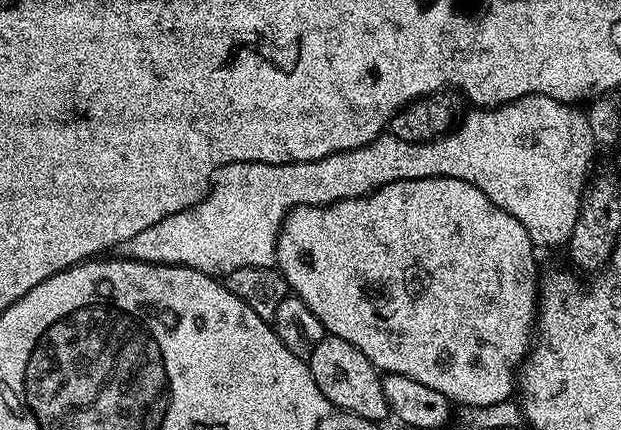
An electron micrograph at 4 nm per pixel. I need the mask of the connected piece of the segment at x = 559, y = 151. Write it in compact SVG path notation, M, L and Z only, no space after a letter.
M531 94L525 98L519 98L513 102L506 103L505 106L495 108L476 108L471 111L473 114L465 113L462 121L456 129L443 134L441 138L436 138L432 142L407 142L401 138L396 138L390 132L385 132L379 138L375 138L370 144L362 148L347 150L341 154L331 154L322 160L310 160L309 162L295 162L294 164L262 164L261 162L235 162L220 166L218 172L212 177L212 186L208 190L201 202L186 208L182 212L174 212L174 216L166 216L166 220L158 220L152 228L146 228L146 232L138 232L126 244L127 257L138 260L139 262L157 262L163 266L189 266L203 274L213 276L227 276L238 268L266 268L267 266L276 266L276 245L280 228L284 225L284 218L296 206L329 206L335 202L341 202L347 198L367 198L368 195L382 188L386 184L394 184L398 180L422 180L423 178L453 178L454 180L466 180L466 184L474 184L485 194L490 201L498 204L502 212L510 212L514 220L518 220L526 228L533 246L543 248L543 246L563 247L568 241L568 237L574 232L574 224L578 224L580 215L580 205L584 199L584 188L590 181L588 169L592 166L592 153L598 150L597 142L590 130L590 120L587 113L579 105L559 102L550 96L541 94Z

